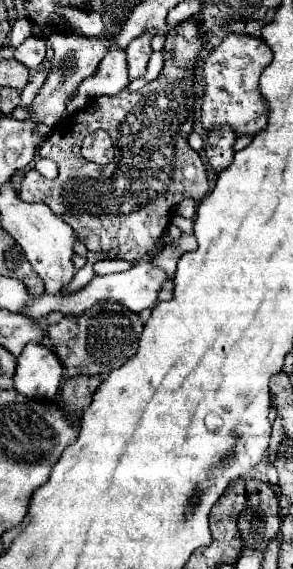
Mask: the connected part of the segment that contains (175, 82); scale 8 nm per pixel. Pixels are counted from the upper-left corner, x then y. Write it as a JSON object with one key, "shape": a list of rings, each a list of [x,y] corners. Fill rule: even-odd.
{"shape":[[[196,17],[174,27],[164,47],[164,69],[154,81],[134,93],[124,89],[114,97],[96,97],[84,111],[54,127],[38,153],[58,165],[58,177],[46,179],[30,169],[18,195],[26,203],[46,203],[54,215],[74,229],[88,251],[116,251],[114,259],[132,263],[154,249],[176,203],[184,199],[202,201],[210,189],[206,167],[182,133],[192,131],[194,123],[188,99],[194,99],[192,69],[202,49]],[[96,129],[108,131],[114,141],[116,161],[108,165],[90,163],[80,155],[82,139]]]}

